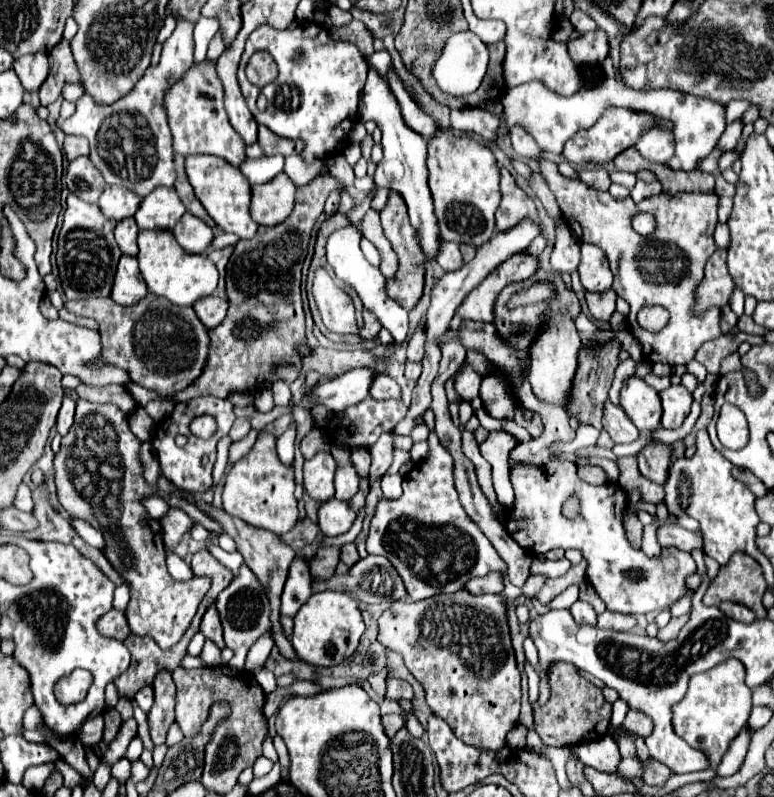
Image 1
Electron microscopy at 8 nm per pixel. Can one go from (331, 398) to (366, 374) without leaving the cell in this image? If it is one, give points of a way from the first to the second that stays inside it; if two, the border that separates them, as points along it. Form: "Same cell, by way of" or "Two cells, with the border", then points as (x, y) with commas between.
Same cell, by way of (334, 399)

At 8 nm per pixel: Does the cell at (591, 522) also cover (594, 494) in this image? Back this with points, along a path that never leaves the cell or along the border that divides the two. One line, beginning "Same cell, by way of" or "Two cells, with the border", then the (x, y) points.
Same cell, by way of (593, 508)

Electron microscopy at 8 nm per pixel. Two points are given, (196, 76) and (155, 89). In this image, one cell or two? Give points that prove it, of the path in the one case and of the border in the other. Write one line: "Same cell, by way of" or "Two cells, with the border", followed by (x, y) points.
Two cells, with the border (172, 141), (164, 98), (166, 98), (167, 91), (170, 91), (171, 87), (175, 86), (175, 83), (182, 80), (184, 74), (194, 64)

